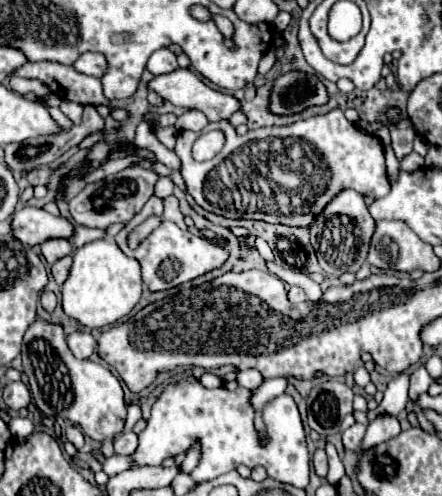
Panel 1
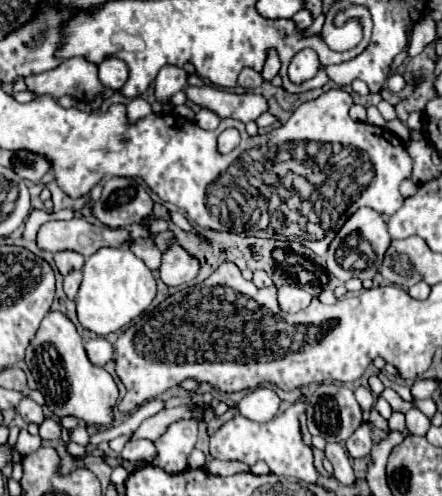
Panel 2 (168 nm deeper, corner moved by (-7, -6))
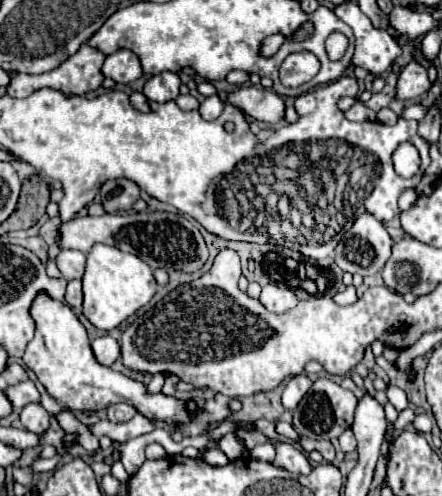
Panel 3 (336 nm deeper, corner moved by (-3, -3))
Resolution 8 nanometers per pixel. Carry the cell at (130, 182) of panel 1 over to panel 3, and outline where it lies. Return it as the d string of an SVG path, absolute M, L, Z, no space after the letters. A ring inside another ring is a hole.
M113 179L101 187L101 199L107 213L127 211L139 199L139 187L127 179Z

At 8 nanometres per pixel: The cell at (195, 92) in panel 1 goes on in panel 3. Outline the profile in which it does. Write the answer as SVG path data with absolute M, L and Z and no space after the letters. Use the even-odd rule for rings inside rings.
M253 85L239 87L229 95L231 103L257 121L279 123L285 119L285 101L273 89L257 89Z

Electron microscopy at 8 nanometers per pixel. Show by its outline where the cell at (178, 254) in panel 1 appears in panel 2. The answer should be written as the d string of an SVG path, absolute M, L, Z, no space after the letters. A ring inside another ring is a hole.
M173 242L161 256L161 266L153 270L153 276L165 282L167 286L179 286L197 278L201 270L199 260L187 252L181 244Z

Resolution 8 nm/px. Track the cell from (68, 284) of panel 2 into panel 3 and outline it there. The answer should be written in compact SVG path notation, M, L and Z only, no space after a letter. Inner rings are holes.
M73 279L67 285L67 293L65 293L65 301L73 307L73 309L81 309L83 303L83 291L81 291L81 279Z

